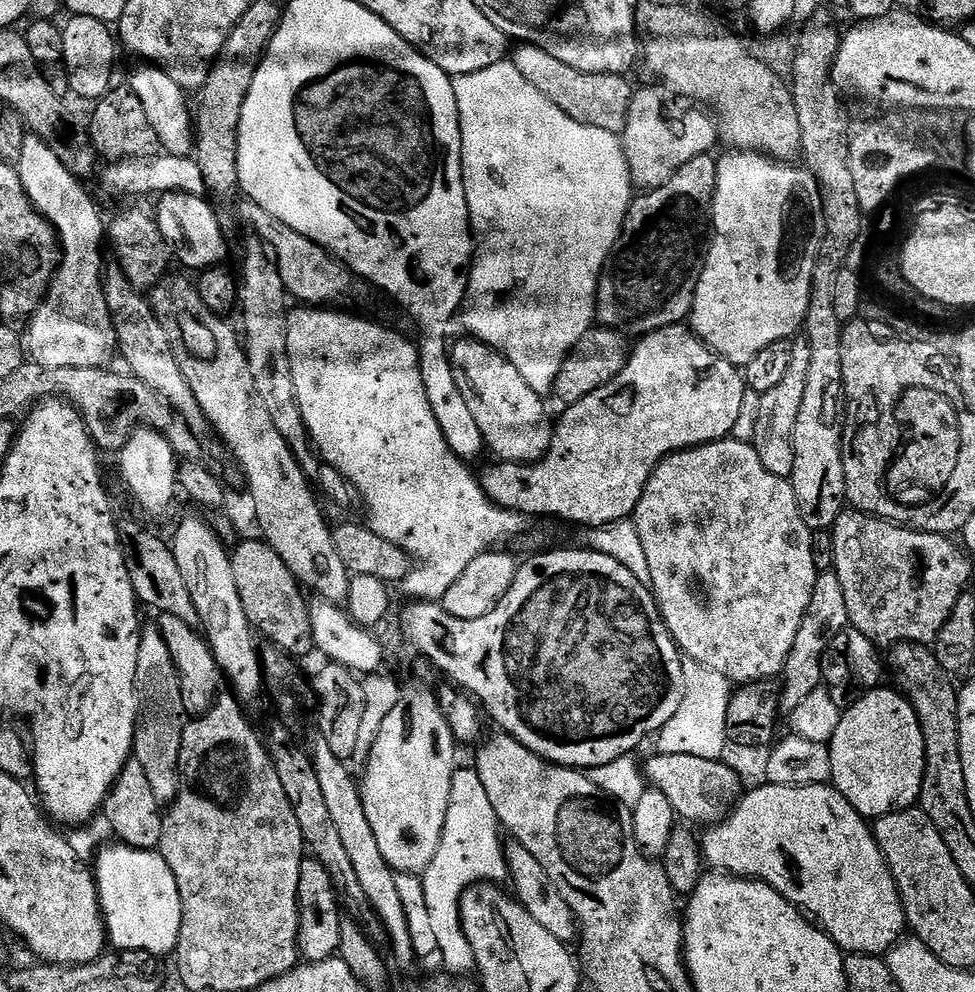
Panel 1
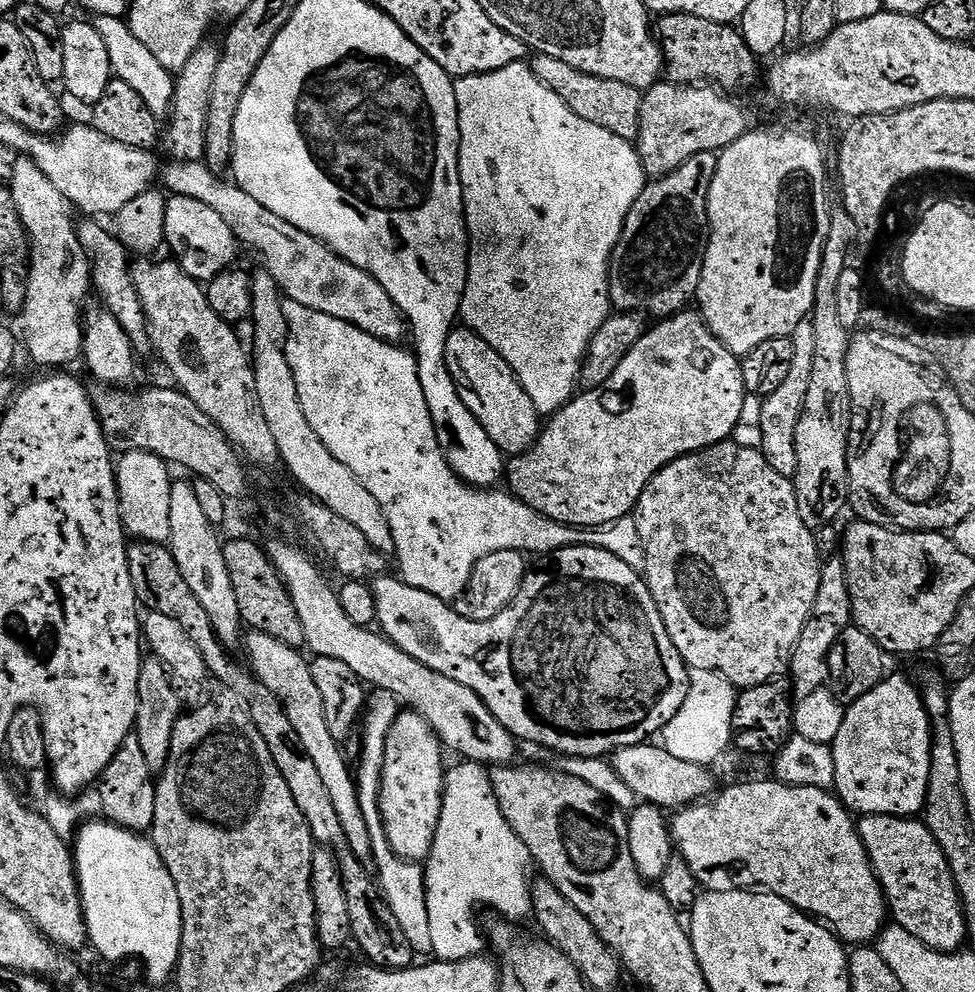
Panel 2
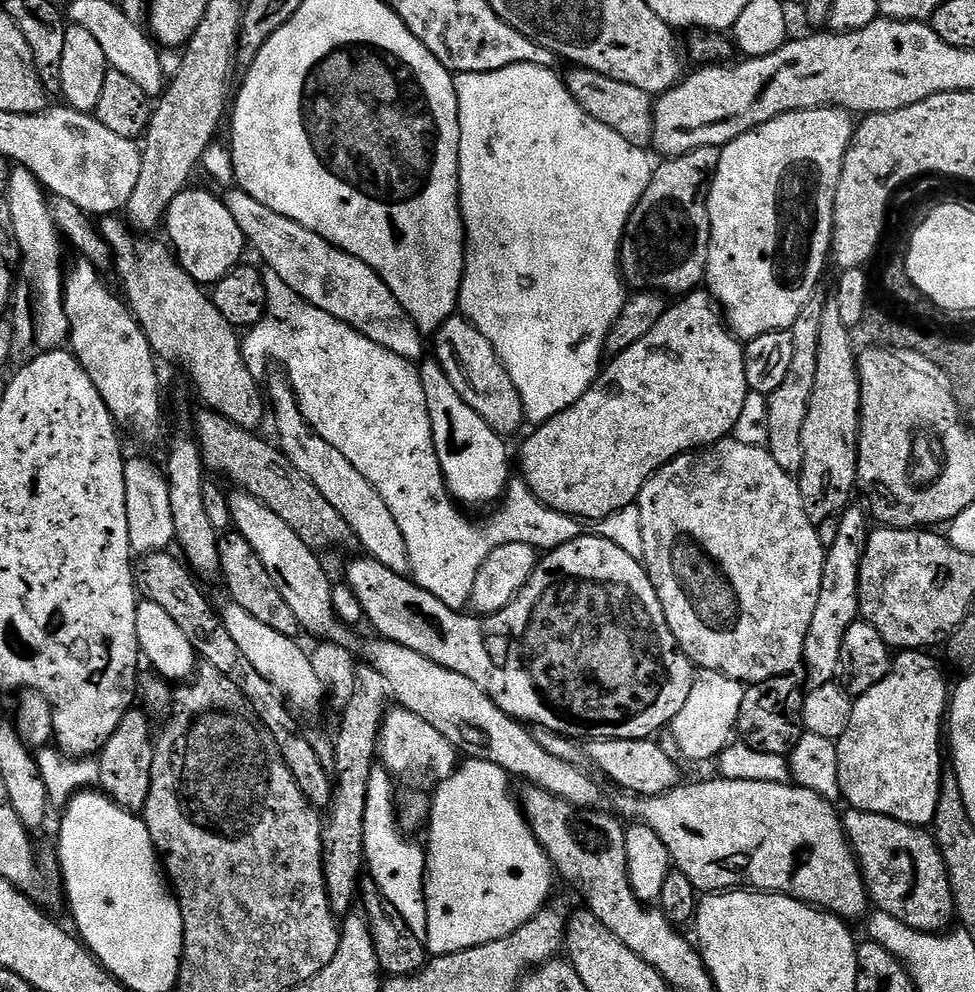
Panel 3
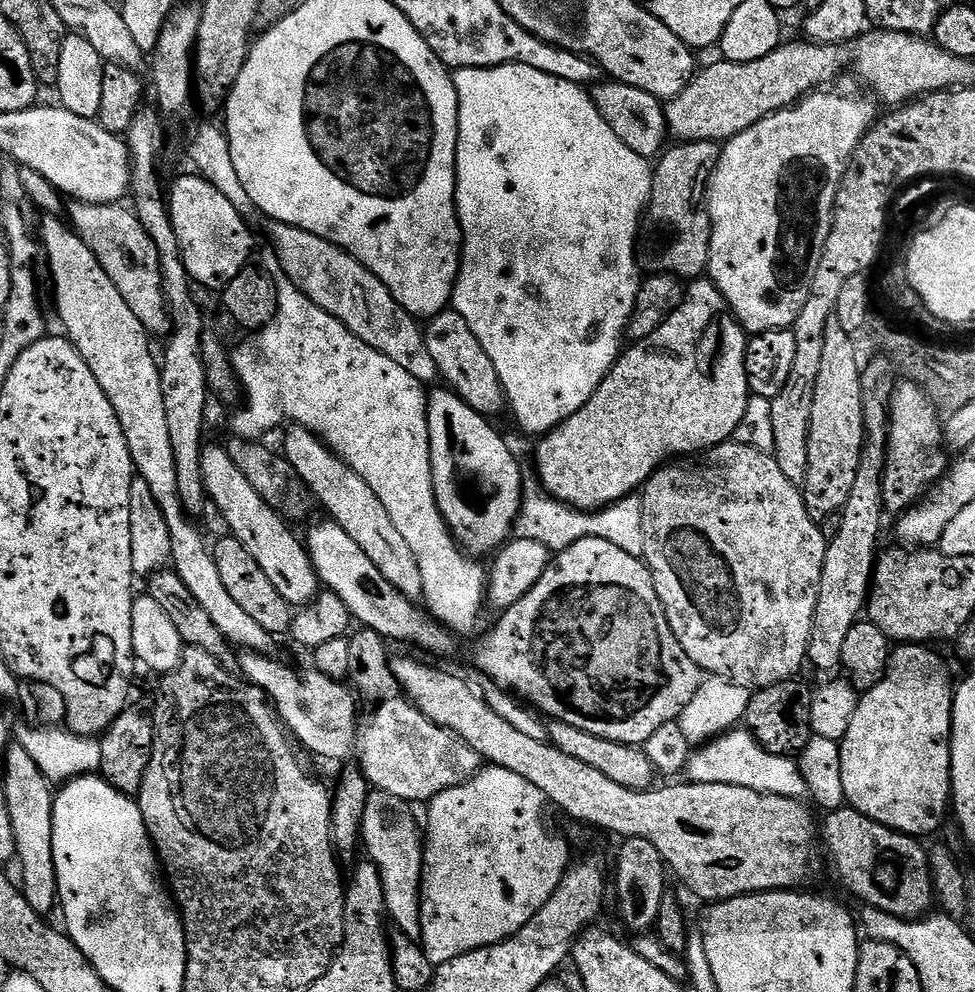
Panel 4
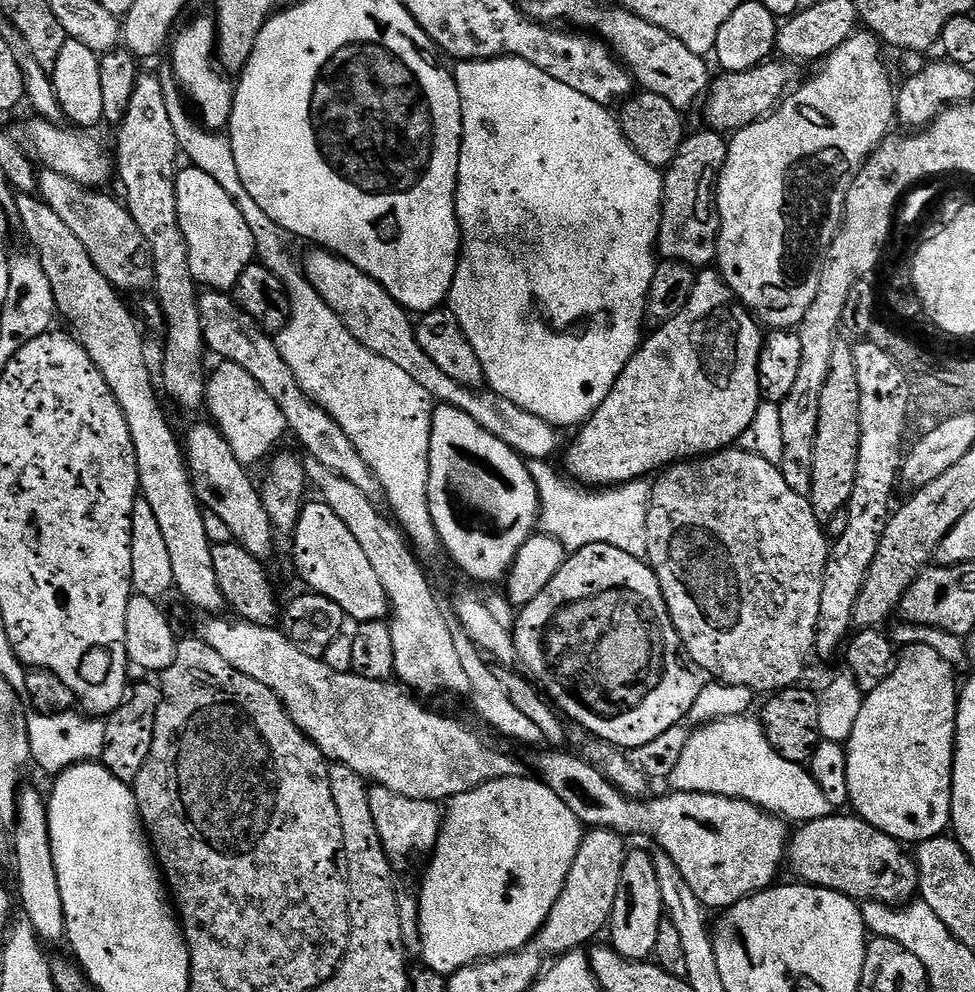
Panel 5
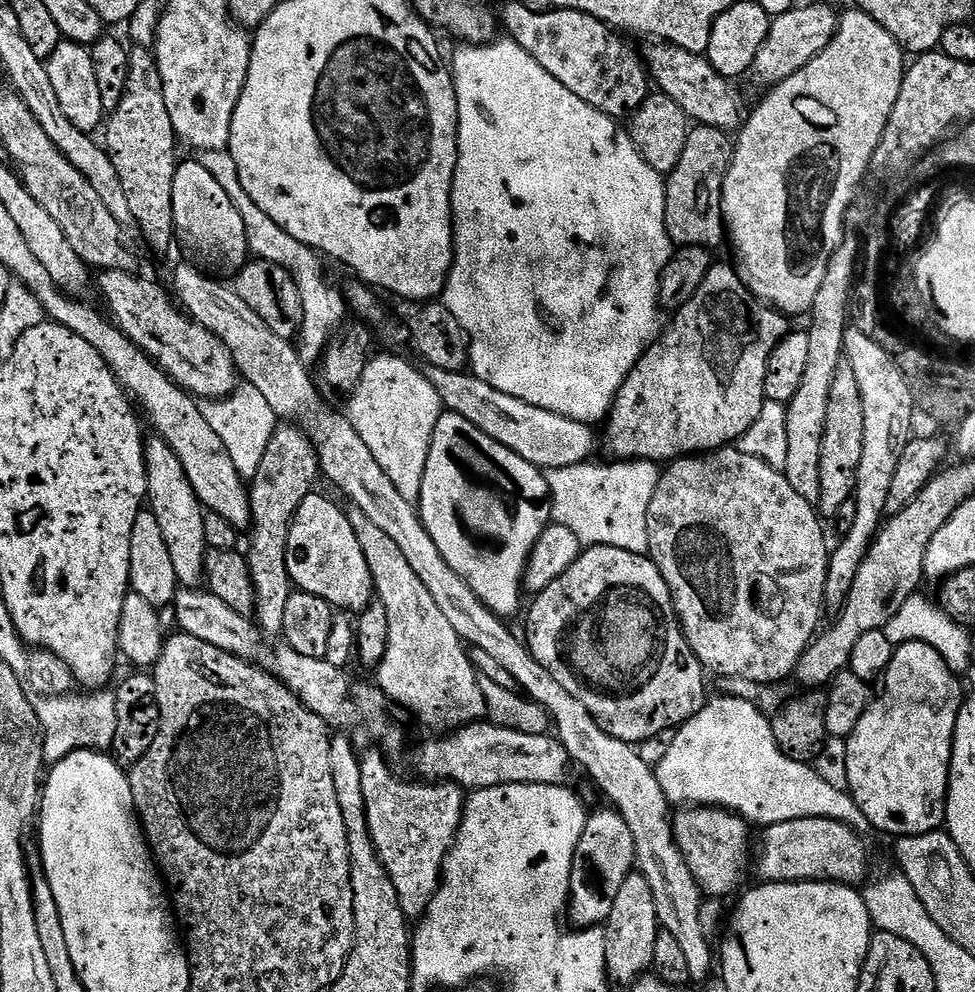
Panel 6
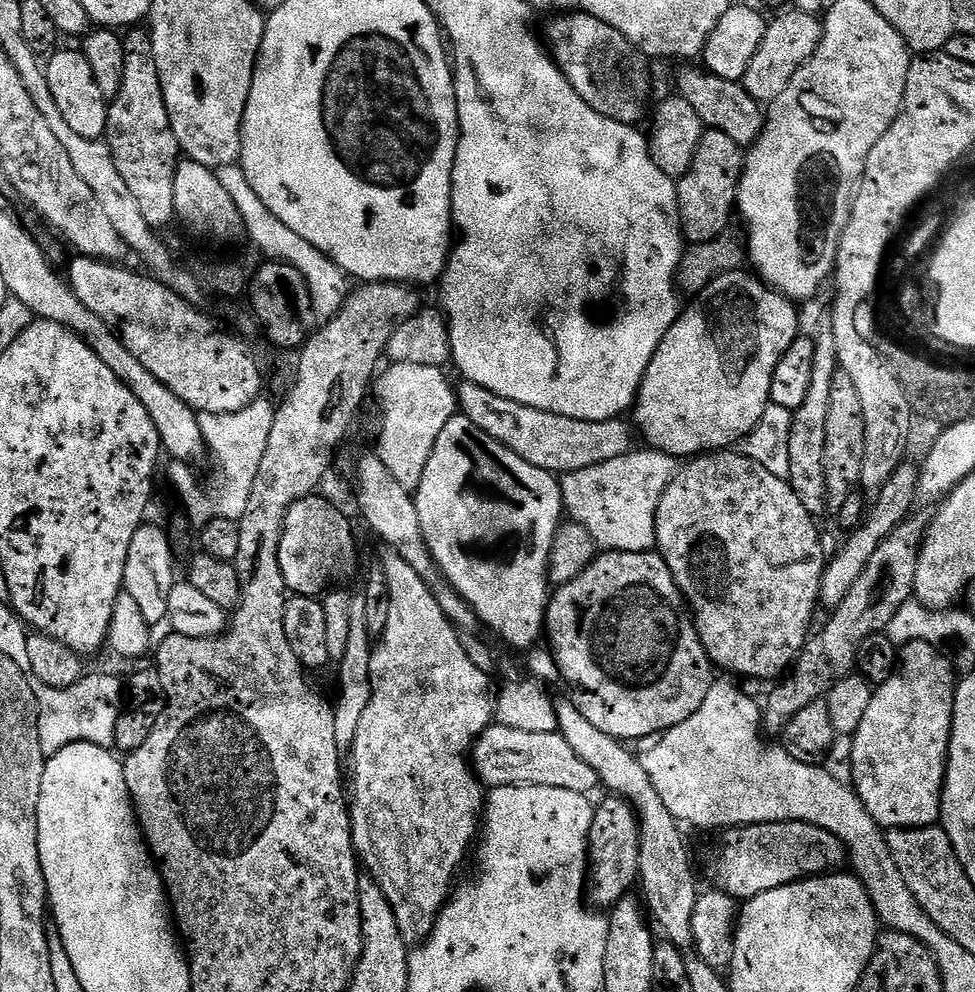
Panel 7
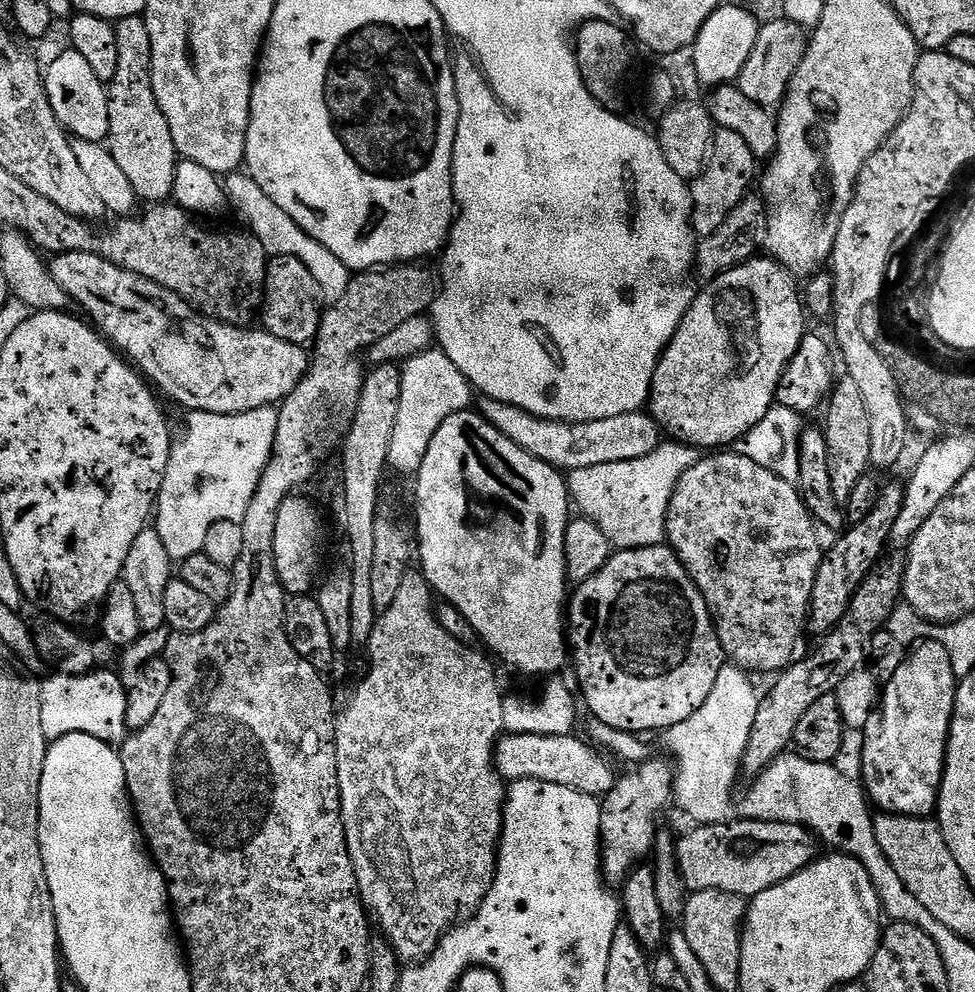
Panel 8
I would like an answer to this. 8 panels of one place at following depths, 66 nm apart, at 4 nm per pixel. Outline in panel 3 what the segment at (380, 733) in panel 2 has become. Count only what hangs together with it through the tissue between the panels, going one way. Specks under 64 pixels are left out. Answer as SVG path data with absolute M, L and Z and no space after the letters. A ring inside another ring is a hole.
M381 764L373 765L369 787L366 792L366 811L363 818L363 850L365 867L369 877L377 884L383 898L391 908L406 922L406 926L413 932L418 941L427 943L429 931L427 929L426 900L425 900L425 849L408 840L404 840L405 833L398 821L398 808L394 806L394 778L390 771Z

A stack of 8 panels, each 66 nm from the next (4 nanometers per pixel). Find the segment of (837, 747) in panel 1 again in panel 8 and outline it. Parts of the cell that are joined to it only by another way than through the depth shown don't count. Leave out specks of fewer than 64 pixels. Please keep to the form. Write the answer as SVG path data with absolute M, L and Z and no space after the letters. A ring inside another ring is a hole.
M936 641L917 643L905 655L898 674L890 678L882 688L876 711L870 714L870 722L862 729L862 787L871 803L889 816L931 817L937 811L940 783L944 777L944 758L948 754L948 727L952 725L956 685L958 679L951 666L950 656Z

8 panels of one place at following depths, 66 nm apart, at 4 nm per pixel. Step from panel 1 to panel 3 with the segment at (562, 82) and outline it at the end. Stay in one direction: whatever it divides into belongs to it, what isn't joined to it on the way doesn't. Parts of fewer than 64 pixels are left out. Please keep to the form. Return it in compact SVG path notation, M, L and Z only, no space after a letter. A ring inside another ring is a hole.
M575 66L567 69L568 76L563 77L564 85L570 90L574 102L590 114L590 118L598 118L602 126L610 126L614 134L622 134L626 142L634 146L647 149L652 142L654 134L654 97L646 90L638 90L638 86L626 86L626 82L614 82L614 78L606 78L589 68L577 68Z

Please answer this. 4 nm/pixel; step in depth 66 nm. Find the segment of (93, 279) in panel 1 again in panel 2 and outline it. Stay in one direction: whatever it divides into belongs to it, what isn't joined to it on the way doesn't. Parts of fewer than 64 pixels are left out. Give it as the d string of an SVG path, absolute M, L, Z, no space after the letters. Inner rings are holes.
M20 159L18 166L14 166L10 187L20 221L24 223L24 231L30 241L28 289L22 309L22 344L28 347L34 363L49 364L52 367L49 369L56 370L59 364L79 361L84 351L82 309L88 292L90 296L93 291L92 266L76 233L77 221L72 220L72 201L62 194L62 190L58 190L58 186L54 186L54 182L50 182L35 161Z

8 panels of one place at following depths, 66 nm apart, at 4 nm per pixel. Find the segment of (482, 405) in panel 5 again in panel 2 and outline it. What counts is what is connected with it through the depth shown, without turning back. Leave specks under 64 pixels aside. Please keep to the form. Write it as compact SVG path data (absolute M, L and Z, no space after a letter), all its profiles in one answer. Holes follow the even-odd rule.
M172 160L171 162L168 162L168 165L164 168L165 186L163 185L163 187L167 189L172 196L185 196L186 198L197 199L202 202L203 205L210 206L211 210L218 213L219 217L221 217L223 221L226 222L227 226L229 226L230 230L233 231L233 234L236 236L239 243L244 246L249 244L249 246L252 247L262 259L264 259L263 267L271 273L276 284L280 288L281 293L283 293L287 299L298 302L298 306L310 306L310 310L318 310L322 314L330 314L330 318L338 318L342 322L350 322L355 328L366 330L368 334L374 334L379 340L385 340L391 344L400 344L401 341L403 341L403 336L405 339L406 321L404 315L398 310L394 298L390 298L390 294L386 294L386 290L382 290L382 286L375 278L373 278L373 276L371 276L366 270L354 266L350 261L342 259L337 252L327 248L321 240L314 238L310 234L306 234L306 230L298 230L298 226L290 226L290 222L286 222L286 218L278 218L278 214L273 214L272 211L266 210L266 206L262 206L262 202L258 202L255 198L250 198L250 194L246 194L246 190L236 187L231 179L223 180L224 178L225 177L221 175L221 173L210 170L203 160Z

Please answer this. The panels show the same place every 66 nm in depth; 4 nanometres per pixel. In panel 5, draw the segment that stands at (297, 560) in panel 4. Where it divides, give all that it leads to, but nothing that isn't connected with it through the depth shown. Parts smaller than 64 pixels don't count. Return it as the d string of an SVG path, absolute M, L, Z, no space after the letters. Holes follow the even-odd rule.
M211 422L196 424L188 433L183 433L182 447L188 462L188 472L192 476L194 494L207 511L218 514L226 526L230 526L233 541L240 544L250 554L268 558L272 552L274 529L260 497L257 481L248 477L249 469L238 462L230 442Z

